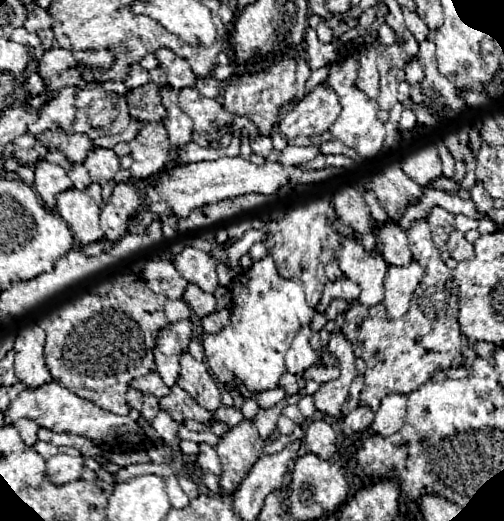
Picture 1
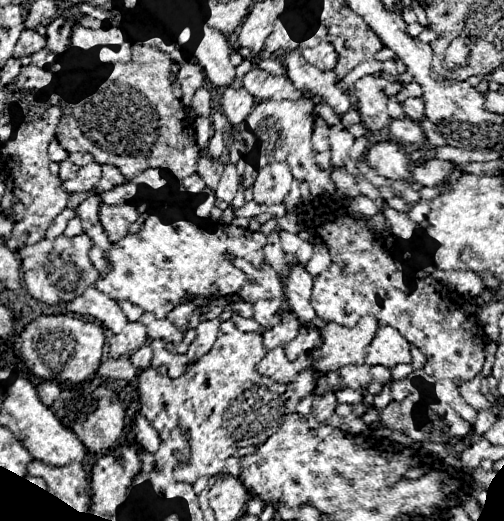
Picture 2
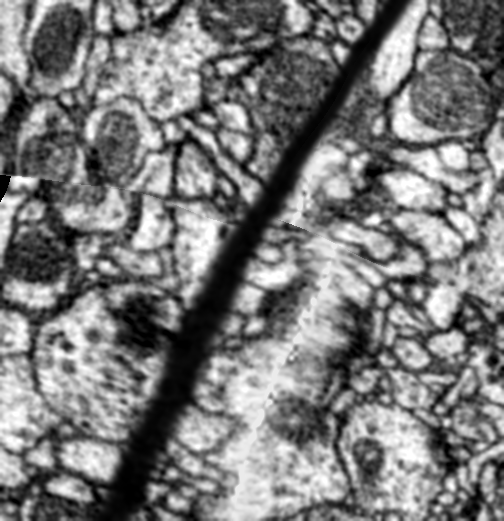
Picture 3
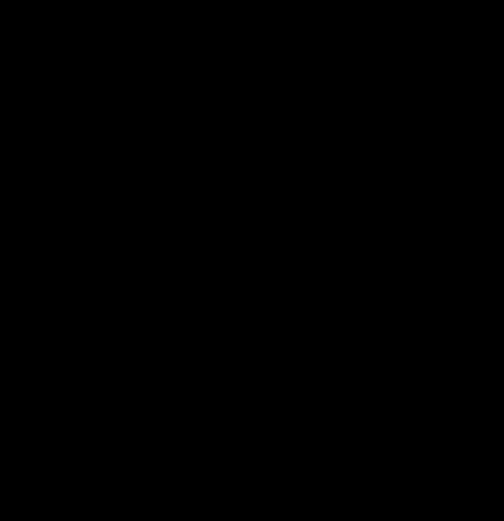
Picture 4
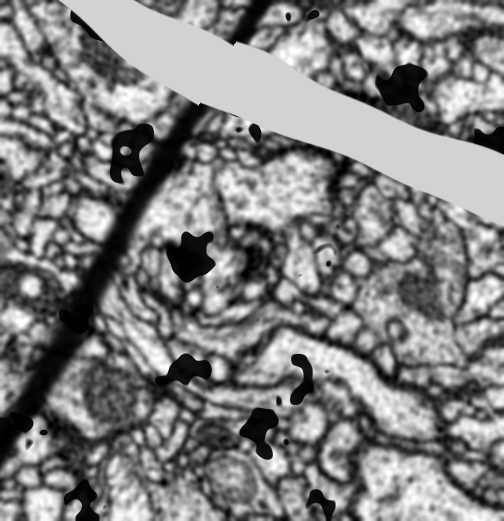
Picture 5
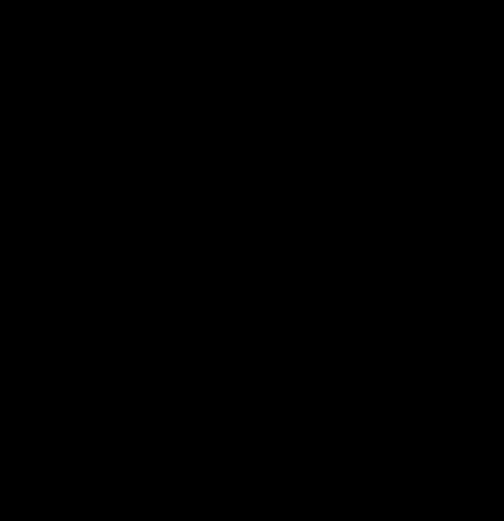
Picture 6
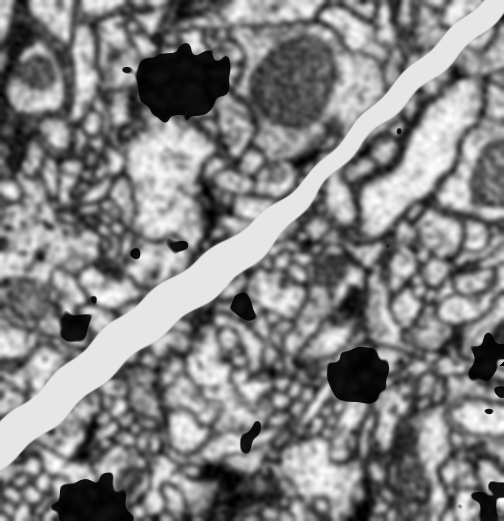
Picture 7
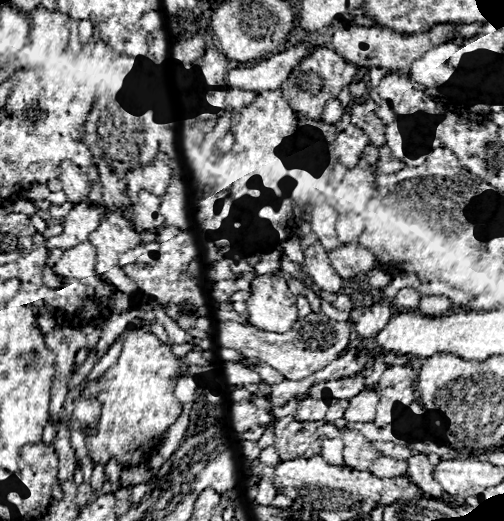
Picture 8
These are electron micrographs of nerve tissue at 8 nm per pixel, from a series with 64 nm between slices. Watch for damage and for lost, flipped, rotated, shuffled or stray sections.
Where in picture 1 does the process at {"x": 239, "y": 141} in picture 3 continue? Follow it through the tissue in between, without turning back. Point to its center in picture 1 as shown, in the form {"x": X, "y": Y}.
{"x": 152, "y": 383}

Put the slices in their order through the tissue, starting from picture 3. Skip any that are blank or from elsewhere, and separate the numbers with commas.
3, 2, 8, 7, 1, 5

